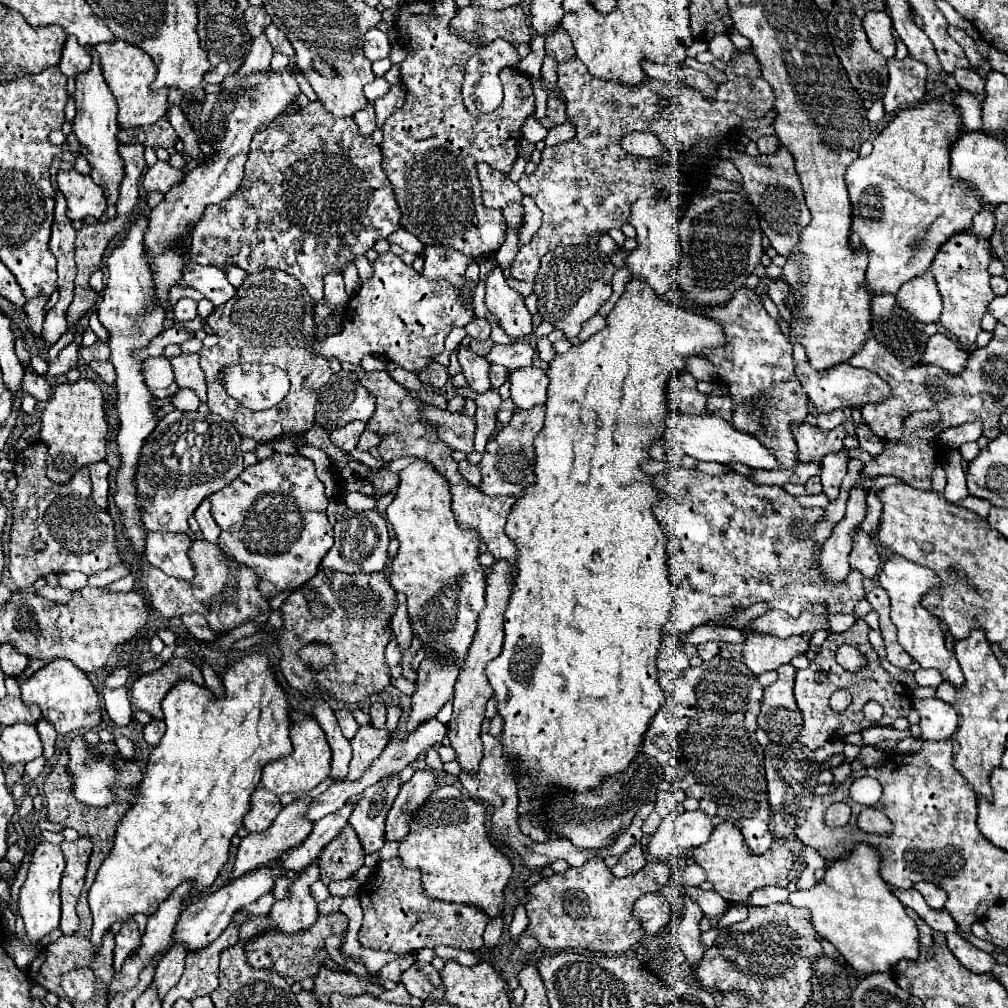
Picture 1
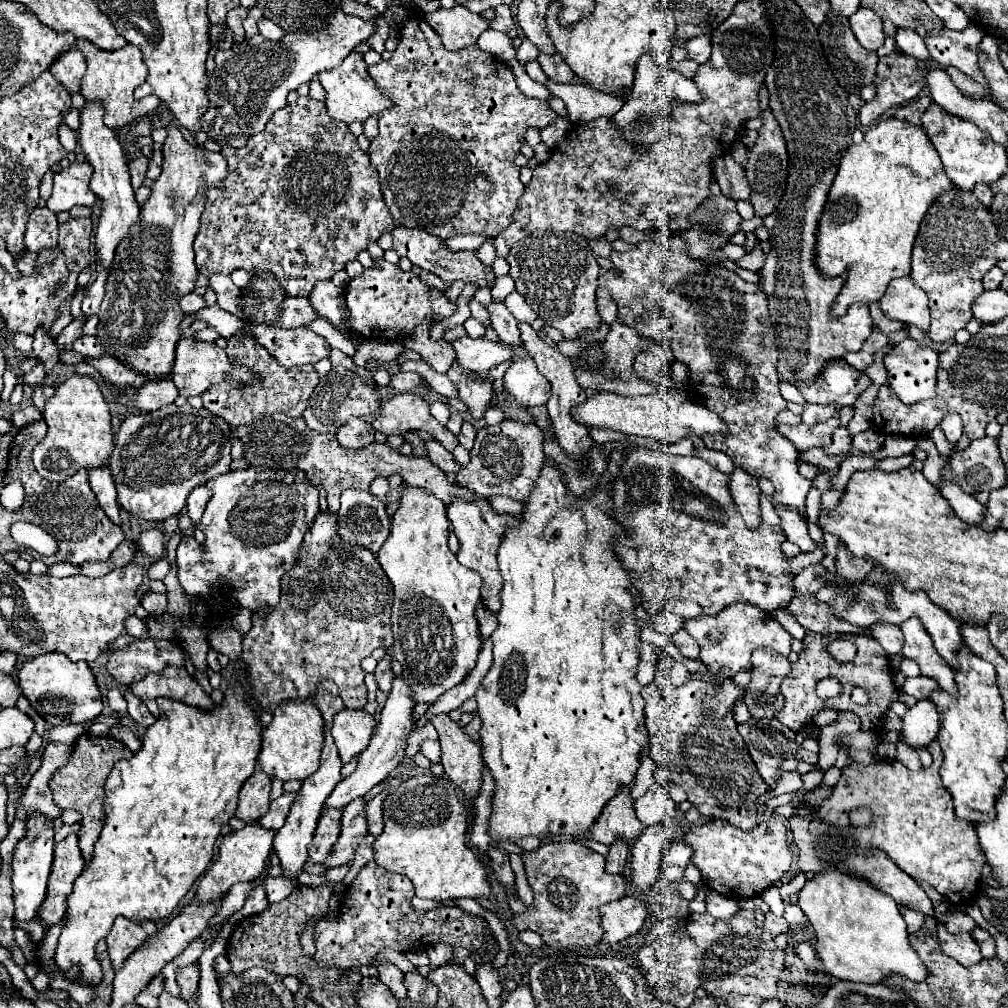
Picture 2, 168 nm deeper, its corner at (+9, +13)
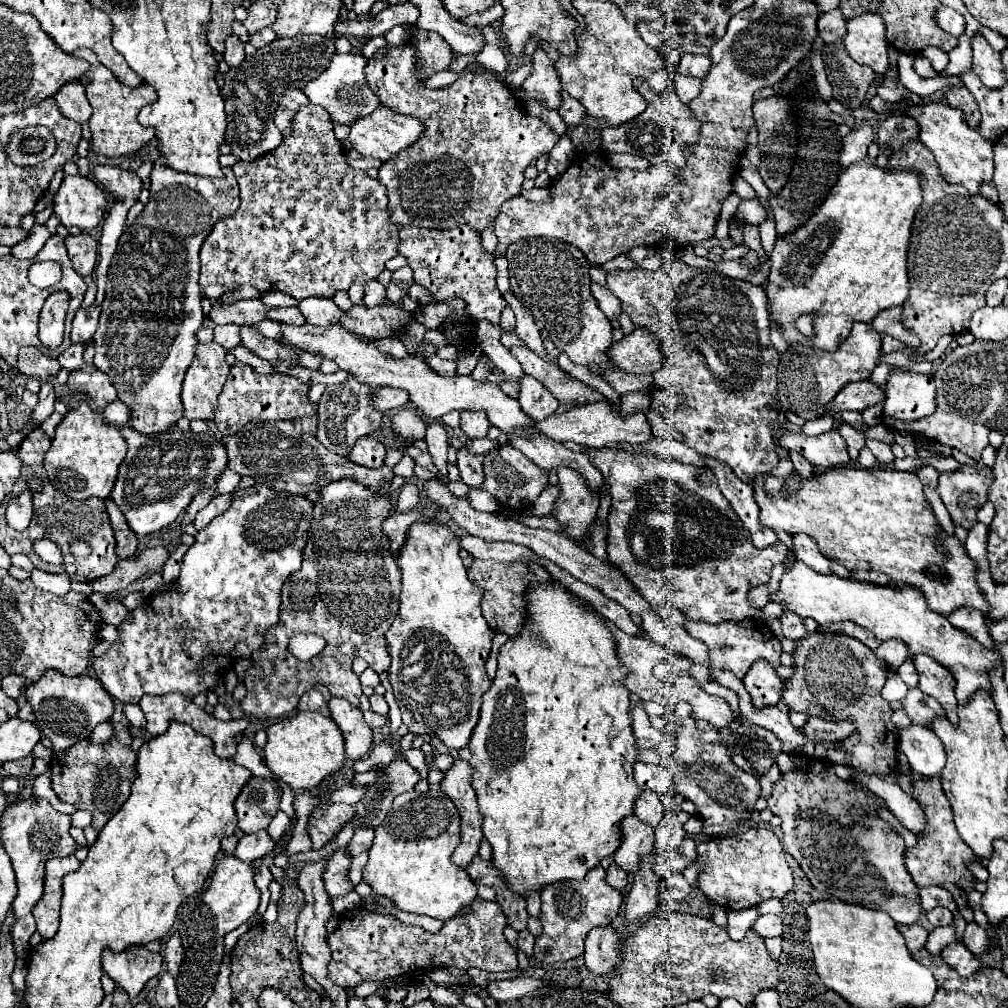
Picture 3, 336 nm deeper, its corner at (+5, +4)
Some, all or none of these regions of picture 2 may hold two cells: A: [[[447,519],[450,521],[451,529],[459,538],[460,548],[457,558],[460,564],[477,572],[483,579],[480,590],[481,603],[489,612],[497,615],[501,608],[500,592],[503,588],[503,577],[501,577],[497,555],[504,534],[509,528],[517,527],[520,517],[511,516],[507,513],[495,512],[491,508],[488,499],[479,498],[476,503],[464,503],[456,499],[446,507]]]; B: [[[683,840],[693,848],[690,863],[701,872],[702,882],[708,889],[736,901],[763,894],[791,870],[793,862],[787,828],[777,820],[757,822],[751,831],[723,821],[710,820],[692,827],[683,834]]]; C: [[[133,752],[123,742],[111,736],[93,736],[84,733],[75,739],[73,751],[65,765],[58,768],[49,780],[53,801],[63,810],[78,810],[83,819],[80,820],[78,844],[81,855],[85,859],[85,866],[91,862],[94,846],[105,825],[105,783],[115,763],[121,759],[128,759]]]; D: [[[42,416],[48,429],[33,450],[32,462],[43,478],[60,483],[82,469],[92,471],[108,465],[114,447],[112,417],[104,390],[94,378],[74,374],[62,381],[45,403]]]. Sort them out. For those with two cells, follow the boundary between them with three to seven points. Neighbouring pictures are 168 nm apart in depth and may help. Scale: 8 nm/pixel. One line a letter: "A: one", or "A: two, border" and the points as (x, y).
A: one
B: one
C: one
D: one

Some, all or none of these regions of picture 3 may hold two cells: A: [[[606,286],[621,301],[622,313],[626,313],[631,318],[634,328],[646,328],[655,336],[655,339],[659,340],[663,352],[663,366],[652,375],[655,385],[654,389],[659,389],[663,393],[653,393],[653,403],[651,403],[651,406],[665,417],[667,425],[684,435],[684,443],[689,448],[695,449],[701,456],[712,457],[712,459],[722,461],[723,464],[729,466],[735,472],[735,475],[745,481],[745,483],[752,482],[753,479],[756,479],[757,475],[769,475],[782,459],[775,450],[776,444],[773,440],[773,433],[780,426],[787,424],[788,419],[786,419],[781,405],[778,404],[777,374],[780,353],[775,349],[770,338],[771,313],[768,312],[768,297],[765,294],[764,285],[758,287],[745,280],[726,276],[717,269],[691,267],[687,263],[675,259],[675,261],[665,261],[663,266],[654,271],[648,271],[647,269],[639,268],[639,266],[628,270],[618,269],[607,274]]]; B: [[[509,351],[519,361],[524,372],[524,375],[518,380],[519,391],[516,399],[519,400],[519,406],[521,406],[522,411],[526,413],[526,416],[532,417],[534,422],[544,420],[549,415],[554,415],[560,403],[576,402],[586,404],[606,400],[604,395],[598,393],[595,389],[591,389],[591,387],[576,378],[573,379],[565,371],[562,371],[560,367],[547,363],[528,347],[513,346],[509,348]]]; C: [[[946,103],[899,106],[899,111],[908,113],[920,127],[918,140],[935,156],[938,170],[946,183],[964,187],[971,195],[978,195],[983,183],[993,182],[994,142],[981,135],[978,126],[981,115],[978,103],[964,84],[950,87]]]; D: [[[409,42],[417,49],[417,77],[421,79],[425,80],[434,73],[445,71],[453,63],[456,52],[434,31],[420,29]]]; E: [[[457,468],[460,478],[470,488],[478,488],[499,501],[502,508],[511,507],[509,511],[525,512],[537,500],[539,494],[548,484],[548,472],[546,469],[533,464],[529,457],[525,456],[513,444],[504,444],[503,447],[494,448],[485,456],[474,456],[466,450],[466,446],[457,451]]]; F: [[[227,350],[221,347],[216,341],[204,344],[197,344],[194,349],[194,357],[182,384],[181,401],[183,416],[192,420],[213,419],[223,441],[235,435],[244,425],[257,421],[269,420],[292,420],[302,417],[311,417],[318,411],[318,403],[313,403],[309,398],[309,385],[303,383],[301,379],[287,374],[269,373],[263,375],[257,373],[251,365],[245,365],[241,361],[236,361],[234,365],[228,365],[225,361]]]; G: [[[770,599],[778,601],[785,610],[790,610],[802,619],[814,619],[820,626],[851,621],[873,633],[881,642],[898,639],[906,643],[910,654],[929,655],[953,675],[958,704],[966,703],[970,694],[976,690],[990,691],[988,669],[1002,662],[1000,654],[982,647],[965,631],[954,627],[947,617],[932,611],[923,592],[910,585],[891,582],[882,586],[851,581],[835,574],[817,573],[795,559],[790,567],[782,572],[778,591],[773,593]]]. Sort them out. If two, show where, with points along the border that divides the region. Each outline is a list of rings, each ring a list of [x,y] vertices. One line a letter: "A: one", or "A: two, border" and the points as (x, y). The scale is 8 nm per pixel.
A: one
B: two, border (524, 374), (534, 376), (560, 402)
C: two, border (947, 104), (959, 109), (963, 113), (964, 121), (977, 128)
D: one
E: two, border (482, 456), (483, 479), (478, 488)
F: two, border (230, 366), (220, 392), (217, 395), (216, 405), (212, 410), (212, 417)
G: one

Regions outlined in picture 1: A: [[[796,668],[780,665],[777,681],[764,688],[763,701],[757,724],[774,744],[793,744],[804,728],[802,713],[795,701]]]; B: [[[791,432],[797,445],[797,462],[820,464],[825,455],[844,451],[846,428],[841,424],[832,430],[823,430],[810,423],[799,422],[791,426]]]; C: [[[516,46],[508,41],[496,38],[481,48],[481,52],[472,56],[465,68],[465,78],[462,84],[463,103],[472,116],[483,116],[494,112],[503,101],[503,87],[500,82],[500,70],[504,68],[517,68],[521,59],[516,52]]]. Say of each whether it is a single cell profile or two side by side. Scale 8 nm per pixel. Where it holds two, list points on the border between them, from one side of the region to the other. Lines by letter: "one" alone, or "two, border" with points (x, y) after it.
A: one
B: one
C: one

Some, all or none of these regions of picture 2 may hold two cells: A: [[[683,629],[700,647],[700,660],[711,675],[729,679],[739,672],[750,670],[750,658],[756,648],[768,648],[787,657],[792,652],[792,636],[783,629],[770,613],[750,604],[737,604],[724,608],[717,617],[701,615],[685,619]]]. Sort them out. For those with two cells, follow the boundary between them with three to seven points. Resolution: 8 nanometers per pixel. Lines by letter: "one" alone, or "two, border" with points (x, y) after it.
A: one

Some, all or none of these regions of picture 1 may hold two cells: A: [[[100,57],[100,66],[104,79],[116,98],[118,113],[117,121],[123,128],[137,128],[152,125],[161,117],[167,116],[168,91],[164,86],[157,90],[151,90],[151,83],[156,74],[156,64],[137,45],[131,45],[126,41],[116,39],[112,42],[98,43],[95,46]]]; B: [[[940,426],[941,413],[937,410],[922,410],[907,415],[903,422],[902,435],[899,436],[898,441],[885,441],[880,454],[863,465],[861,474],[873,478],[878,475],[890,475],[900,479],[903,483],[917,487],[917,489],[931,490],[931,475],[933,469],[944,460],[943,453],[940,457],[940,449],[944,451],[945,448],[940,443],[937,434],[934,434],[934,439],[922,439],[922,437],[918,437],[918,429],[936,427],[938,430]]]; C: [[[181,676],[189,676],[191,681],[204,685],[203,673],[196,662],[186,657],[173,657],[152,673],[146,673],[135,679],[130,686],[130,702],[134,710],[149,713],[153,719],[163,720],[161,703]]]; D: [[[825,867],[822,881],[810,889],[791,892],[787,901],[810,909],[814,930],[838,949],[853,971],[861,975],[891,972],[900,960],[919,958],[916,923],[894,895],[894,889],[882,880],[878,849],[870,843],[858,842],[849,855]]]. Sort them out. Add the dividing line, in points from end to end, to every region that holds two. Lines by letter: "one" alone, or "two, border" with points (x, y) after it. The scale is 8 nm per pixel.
A: one
B: one
C: one
D: one

